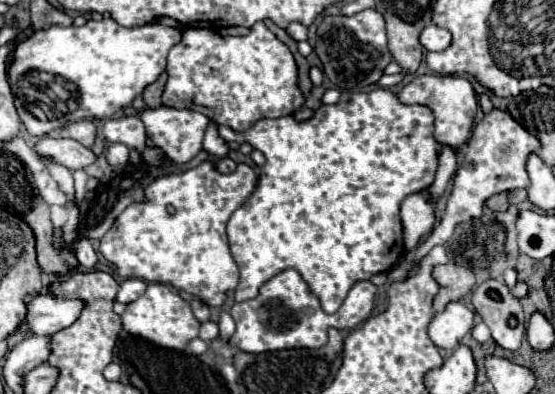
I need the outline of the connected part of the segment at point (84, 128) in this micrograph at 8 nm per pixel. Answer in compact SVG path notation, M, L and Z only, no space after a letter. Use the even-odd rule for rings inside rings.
M76 121L76 123L68 123L62 131L62 137L70 137L76 139L78 143L82 143L84 147L92 147L94 137L96 137L96 127L92 121Z

